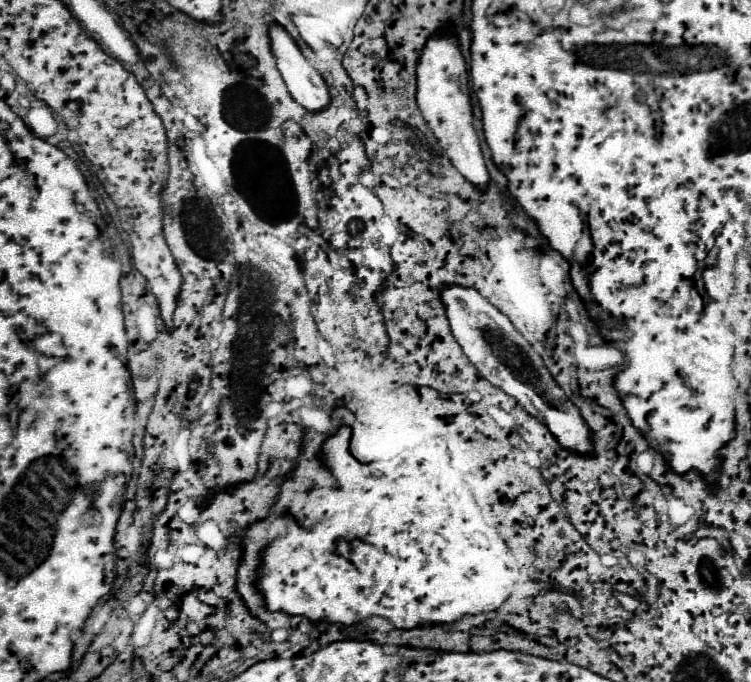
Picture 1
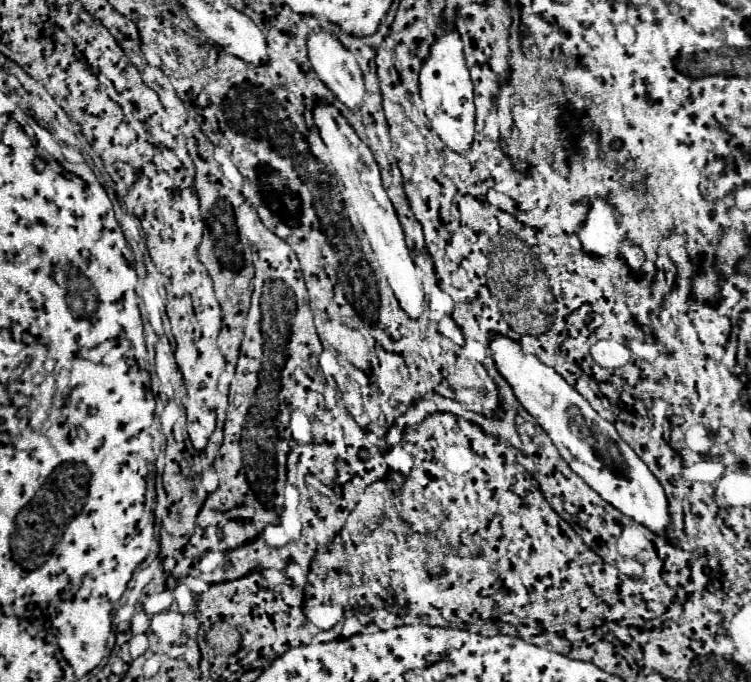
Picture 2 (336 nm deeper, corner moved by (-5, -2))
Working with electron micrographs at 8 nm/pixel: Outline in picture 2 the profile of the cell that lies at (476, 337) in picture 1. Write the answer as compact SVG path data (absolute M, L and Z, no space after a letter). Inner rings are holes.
M495 334L493 346L495 368L511 384L521 406L535 420L535 424L543 428L567 466L615 510L649 528L651 532L663 532L669 524L667 496L663 486L649 466L635 454L635 450L619 436L615 426L599 418L593 406L579 396L561 374L557 374L549 364L541 362L533 350L523 354L515 338Z

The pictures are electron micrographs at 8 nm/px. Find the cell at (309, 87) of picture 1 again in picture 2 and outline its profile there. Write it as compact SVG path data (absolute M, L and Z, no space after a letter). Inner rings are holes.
M319 102L313 108L313 122L315 122L315 126L321 134L323 146L327 150L327 164L341 180L347 202L357 210L357 216L365 228L365 232L371 238L373 250L377 254L381 268L387 274L387 280L395 292L395 298L399 300L399 304L407 316L417 318L423 310L423 304L425 304L423 302L423 286L421 286L421 280L417 276L413 256L409 254L409 250L405 246L403 226L401 226L397 212L395 212L395 208L393 208L393 204L391 204L391 200L389 200L389 196L381 184L379 166L371 154L371 150L357 138L357 134L347 124L347 120L331 104Z

